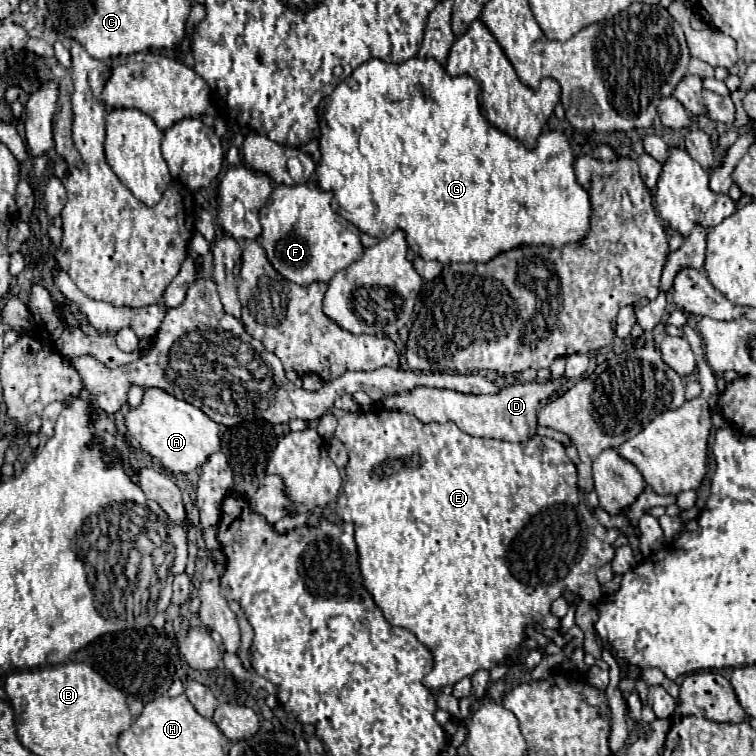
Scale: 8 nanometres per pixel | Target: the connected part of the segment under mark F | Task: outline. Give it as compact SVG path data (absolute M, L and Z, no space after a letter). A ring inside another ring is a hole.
M305 182L305 184L295 184L295 186L285 186L277 184L277 190L271 192L269 202L261 208L261 246L267 252L269 262L273 268L283 274L287 280L299 284L299 286L309 286L311 282L329 282L339 270L347 268L355 260L361 258L363 254L363 244L361 244L361 232L343 216L331 210L331 192L325 192L317 186L317 182Z

